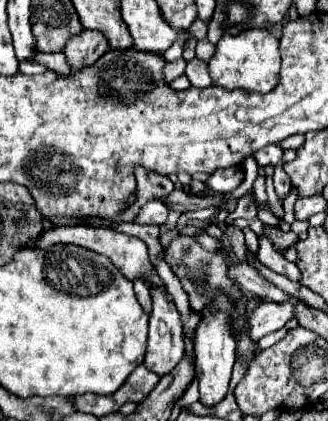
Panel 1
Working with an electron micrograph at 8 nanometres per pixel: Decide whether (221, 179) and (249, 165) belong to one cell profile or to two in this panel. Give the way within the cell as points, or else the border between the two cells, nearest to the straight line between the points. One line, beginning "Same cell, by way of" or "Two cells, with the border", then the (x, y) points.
Two cells, with the border (223, 194), (236, 190), (242, 184), (245, 178), (245, 172), (243, 171), (242, 166)

